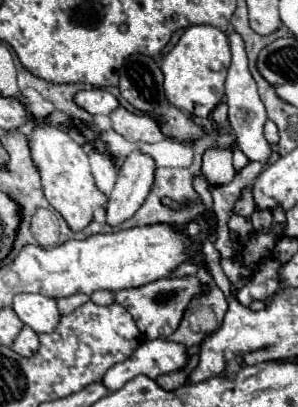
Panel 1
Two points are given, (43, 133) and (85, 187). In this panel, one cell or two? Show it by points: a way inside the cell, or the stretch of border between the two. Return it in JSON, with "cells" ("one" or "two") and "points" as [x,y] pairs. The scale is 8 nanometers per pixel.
{"cells":"one","points":[[75,173]]}

